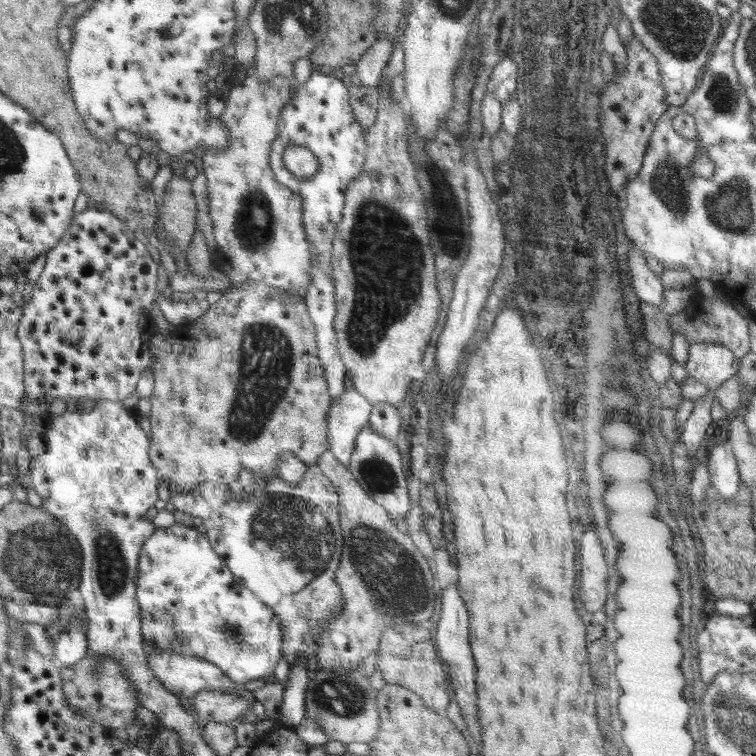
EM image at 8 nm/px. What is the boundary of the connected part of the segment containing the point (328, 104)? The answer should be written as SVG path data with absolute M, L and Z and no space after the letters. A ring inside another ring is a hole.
M314 69L308 80L298 83L290 100L281 108L278 134L271 144L269 163L276 182L298 194L303 210L302 221L306 239L310 243L310 286L303 297L309 317L315 326L318 358L324 366L331 400L342 396L349 386L347 370L341 362L333 325L336 314L334 286L332 286L332 239L342 219L344 193L351 180L362 170L366 158L365 130L357 122L349 103L349 91L342 79L324 75ZM288 145L305 146L318 159L318 172L312 177L295 177L282 162L282 153Z

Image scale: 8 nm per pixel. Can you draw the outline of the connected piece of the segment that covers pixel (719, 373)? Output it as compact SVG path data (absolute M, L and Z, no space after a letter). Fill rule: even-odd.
M711 342L689 345L688 362L684 364L688 376L710 390L717 389L727 378L737 374L741 360L725 346Z

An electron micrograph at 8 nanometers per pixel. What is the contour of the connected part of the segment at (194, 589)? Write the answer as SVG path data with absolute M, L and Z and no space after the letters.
M176 523L166 528L155 529L150 538L144 541L138 561L139 571L138 580L136 581L136 598L140 607L141 635L147 647L157 646L162 649L177 651L186 656L203 658L208 662L213 662L220 670L223 670L223 673L232 682L246 685L256 679L263 680L263 678L268 678L275 671L277 662L283 656L281 653L283 641L282 629L280 628L281 620L265 602L262 602L261 598L258 598L258 595L251 593L235 576L232 576L232 572L224 564L225 562L222 558L210 546L210 541L206 538L206 535L200 534L194 526L189 527Z

